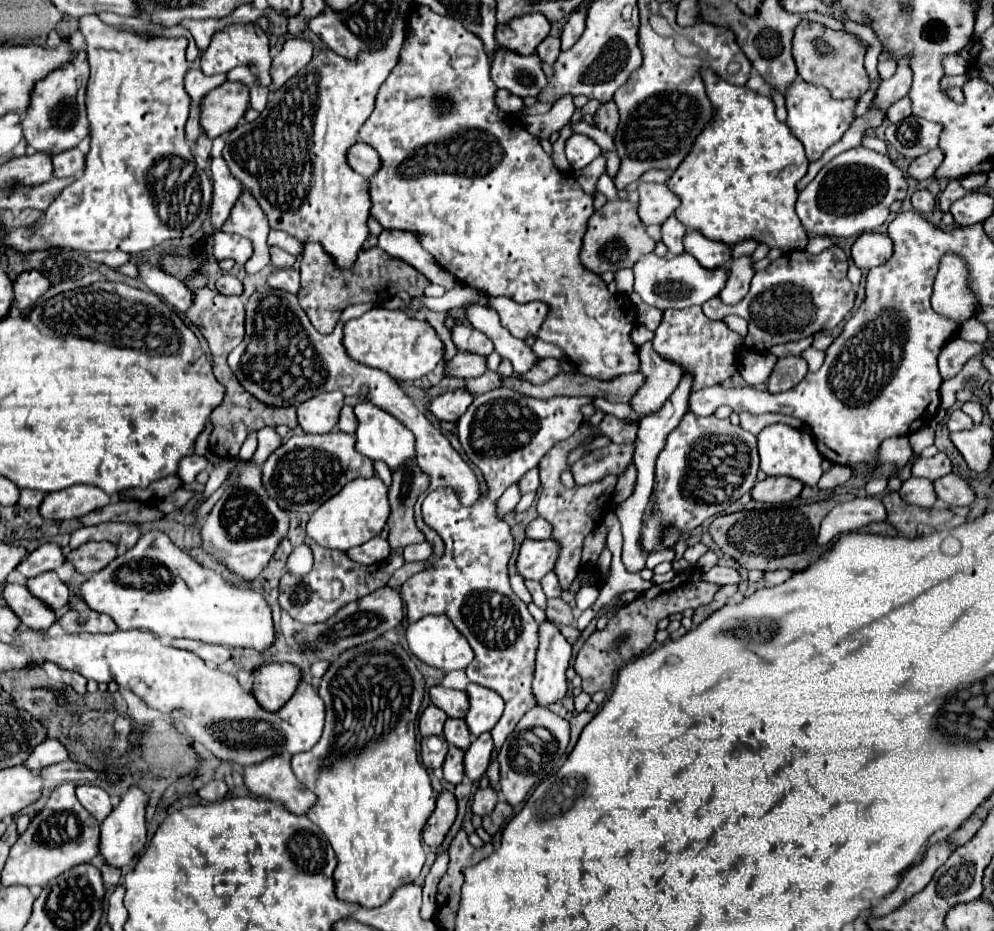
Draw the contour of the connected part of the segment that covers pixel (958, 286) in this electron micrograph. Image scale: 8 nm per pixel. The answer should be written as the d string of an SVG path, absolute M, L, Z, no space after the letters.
M952 253L944 255L933 286L932 309L950 317L961 328L976 315L978 307L978 301L968 287L968 269L962 257Z

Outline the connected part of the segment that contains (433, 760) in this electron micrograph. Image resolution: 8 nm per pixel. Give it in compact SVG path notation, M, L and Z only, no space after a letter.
M422 739L422 743L420 743L420 757L422 757L422 763L424 763L426 769L436 769L436 767L440 767L440 765L444 763L447 753L448 743L446 743L446 741L444 741L444 745L442 745L442 749L436 751L436 753L432 753L432 751L426 747L426 739Z

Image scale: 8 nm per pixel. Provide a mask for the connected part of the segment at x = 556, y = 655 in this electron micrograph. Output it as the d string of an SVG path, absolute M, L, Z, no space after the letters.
M544 621L540 625L540 647L536 655L536 675L532 685L538 705L548 707L566 695L566 669L570 657L572 645L554 623Z

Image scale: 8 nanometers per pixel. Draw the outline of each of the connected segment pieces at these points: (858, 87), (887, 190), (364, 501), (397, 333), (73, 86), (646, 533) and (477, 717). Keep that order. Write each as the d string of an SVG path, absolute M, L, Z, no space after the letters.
M800 21L792 37L792 57L798 67L798 75L812 85L822 85L834 99L858 99L868 89L868 75L864 71L866 47L860 45L860 37L850 31L834 31L820 23Z
M862 145L836 155L818 175L800 191L798 217L810 235L852 237L864 231L876 231L886 219L894 201L908 195L908 183L902 171L886 157Z
M378 477L356 478L342 489L342 493L336 493L326 501L326 505L320 505L308 521L308 537L312 537L318 545L328 549L340 549L348 551L352 547L358 547L378 535L382 527L386 525L390 515L388 505L388 489Z
M372 307L364 315L346 321L342 331L342 345L354 361L382 369L396 381L416 381L430 373L444 357L444 345L432 325L424 319L408 317L404 311Z
M76 51L76 57L64 67L52 71L46 79L38 81L32 91L32 105L22 119L24 139L28 147L36 153L58 155L62 151L74 149L88 135L88 119L86 119L86 83L88 83L88 63L86 53Z
M688 411L680 425L668 435L668 443L658 455L656 463L656 487L650 499L650 513L642 523L640 547L644 553L654 551L664 537L666 527L676 527L680 533L690 533L700 527L708 517L724 513L732 501L738 501L744 493L748 493L758 475L758 451L756 437L744 431L740 425L732 425L722 419L698 419Z
M470 683L468 685L468 699L470 699L470 711L466 715L468 729L474 737L478 737L484 731L492 731L492 727L498 723L502 711L504 711L504 701L498 693L492 689L486 689L482 685Z

